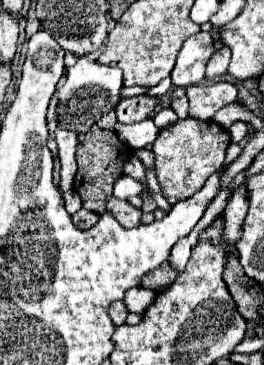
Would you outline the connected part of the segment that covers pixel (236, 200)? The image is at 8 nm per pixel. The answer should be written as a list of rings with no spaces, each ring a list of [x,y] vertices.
[[[244,188],[238,190],[236,194],[232,194],[232,202],[224,208],[224,220],[226,220],[226,228],[224,228],[224,238],[226,242],[230,244],[236,244],[240,234],[242,234],[242,222],[246,218],[246,212],[248,212],[248,204],[246,204],[246,194],[244,194]]]

